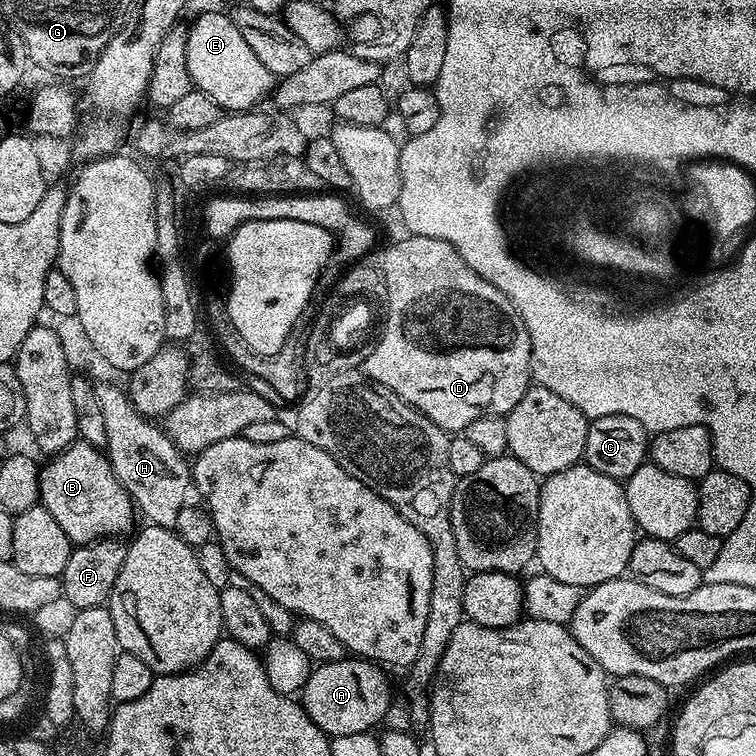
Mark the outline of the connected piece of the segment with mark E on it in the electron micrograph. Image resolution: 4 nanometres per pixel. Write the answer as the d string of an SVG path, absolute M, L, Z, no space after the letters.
M204 12L196 21L191 21L188 29L188 45L186 46L186 66L190 70L193 85L199 91L210 94L214 102L218 102L221 109L228 112L247 112L255 109L264 99L271 97L274 92L274 77L262 61L256 57L254 50L246 46L238 26L234 26L231 15L220 12Z

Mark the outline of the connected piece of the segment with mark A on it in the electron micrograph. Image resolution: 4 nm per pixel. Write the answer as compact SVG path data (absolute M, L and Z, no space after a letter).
M343 658L328 663L317 663L311 669L309 680L302 691L302 703L306 714L329 738L333 736L345 736L346 734L371 733L375 724L384 720L388 707L392 704L392 684L381 665L363 658Z

